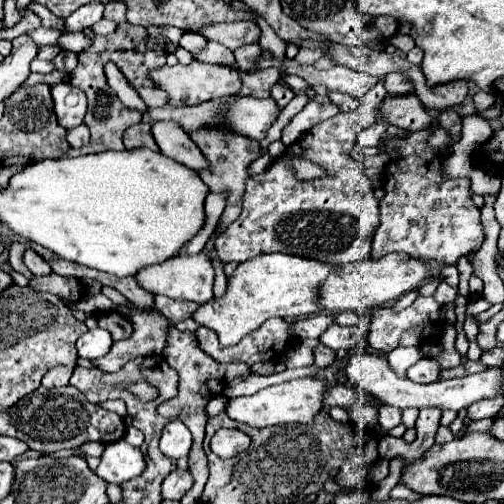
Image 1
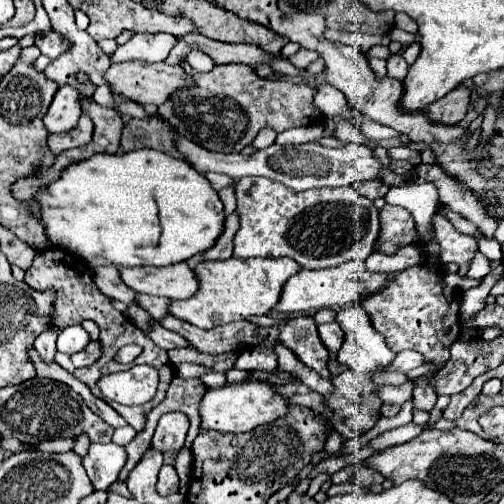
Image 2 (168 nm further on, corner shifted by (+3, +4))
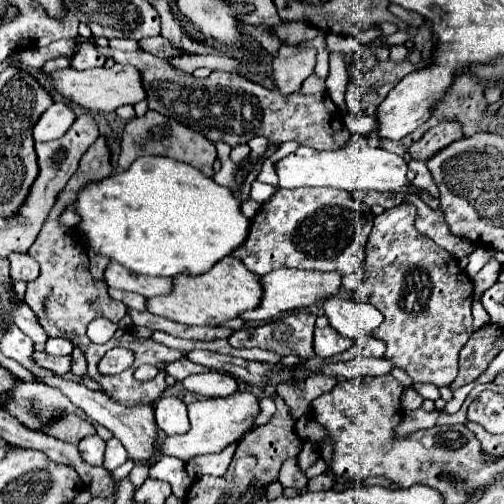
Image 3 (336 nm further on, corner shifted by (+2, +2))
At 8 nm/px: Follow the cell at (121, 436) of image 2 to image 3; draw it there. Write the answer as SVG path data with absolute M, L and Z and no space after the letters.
M112 437L110 441L106 441L106 451L104 451L104 465L106 465L106 469L114 471L126 459L128 459L128 453L126 453L124 445L116 437Z

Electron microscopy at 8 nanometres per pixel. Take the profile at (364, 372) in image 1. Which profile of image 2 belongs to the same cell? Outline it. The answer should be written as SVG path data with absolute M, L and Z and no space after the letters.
M363 307L339 309L337 323L345 331L345 343L337 353L337 361L347 369L367 375L385 373L395 353L389 351L385 339L371 327Z

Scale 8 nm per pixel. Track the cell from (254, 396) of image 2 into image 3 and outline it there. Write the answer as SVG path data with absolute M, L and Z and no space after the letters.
M234 393L228 397L218 397L218 399L200 399L188 405L188 419L190 419L190 429L184 435L178 437L160 437L158 439L158 453L178 457L180 461L190 461L192 457L206 455L206 453L218 453L226 445L238 441L250 427L254 417L258 415L258 399L254 393Z

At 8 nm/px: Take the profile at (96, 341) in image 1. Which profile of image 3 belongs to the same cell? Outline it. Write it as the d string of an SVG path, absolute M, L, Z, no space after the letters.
M48 339L46 341L46 349L44 349L48 355L70 355L72 353L72 343L66 341L66 339Z

